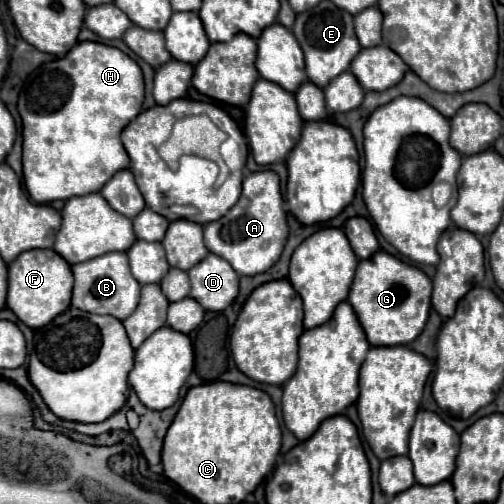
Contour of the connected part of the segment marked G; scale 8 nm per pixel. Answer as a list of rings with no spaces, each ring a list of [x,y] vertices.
[[[378,250],[374,256],[360,260],[348,302],[372,346],[398,346],[410,344],[422,332],[430,314],[430,294],[432,282],[420,268]]]

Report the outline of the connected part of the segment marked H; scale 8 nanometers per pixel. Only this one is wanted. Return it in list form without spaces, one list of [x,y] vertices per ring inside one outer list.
[[[78,42],[66,56],[36,68],[24,82],[18,98],[24,138],[24,184],[38,204],[66,200],[98,192],[114,172],[128,168],[130,156],[120,142],[124,126],[138,116],[144,102],[144,78],[140,66],[122,50],[100,42]]]

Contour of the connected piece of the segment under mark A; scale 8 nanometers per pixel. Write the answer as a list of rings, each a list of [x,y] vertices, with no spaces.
[[[272,170],[252,172],[242,182],[242,196],[236,206],[216,222],[204,226],[204,244],[212,254],[222,256],[240,276],[254,276],[274,266],[288,238],[286,212],[282,208],[280,178]]]

